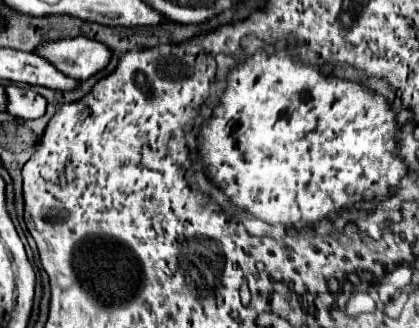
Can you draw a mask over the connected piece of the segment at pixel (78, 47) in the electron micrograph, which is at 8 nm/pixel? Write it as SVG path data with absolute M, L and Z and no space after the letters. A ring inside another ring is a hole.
M75 37L45 43L37 49L37 55L49 59L61 73L85 81L109 65L113 49L87 37Z

